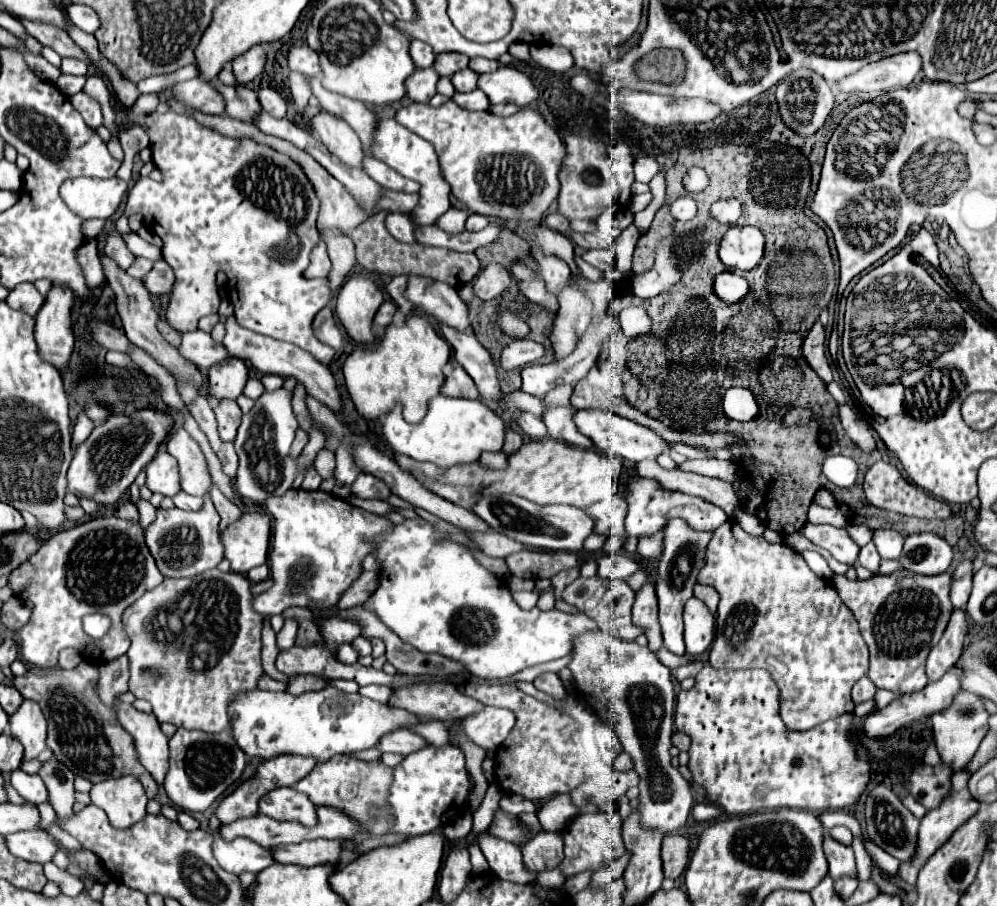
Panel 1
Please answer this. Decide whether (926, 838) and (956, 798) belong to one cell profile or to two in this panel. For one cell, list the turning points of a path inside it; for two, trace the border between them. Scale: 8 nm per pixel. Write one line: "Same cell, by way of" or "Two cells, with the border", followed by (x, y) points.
Same cell, by way of (952, 819)

